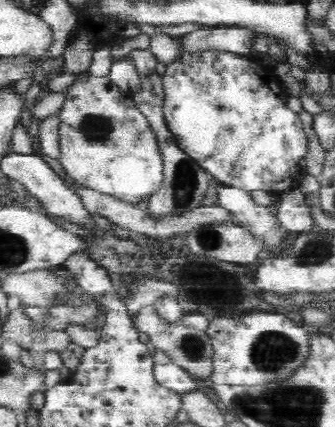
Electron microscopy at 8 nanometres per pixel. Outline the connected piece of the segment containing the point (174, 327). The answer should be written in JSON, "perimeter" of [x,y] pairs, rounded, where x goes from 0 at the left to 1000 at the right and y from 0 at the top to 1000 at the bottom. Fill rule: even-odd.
{"perimeter":[[[427,717],[409,733],[388,735],[397,770],[415,782],[445,787],[445,813],[454,822],[481,820],[493,824],[510,848],[558,869],[564,876],[594,885],[624,890],[642,867],[639,855],[639,815],[630,796],[633,787],[618,775],[591,773],[570,763],[546,759],[546,740],[531,749],[504,752],[475,738],[475,731],[454,717]],[[403,735],[403,740],[397,740]]]}

